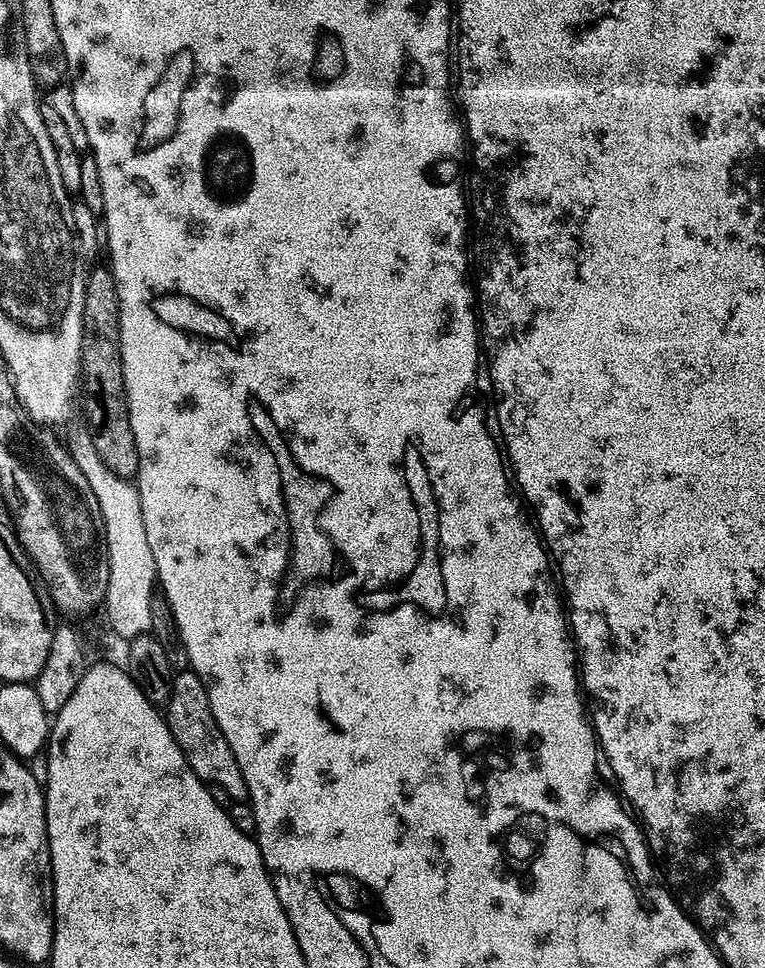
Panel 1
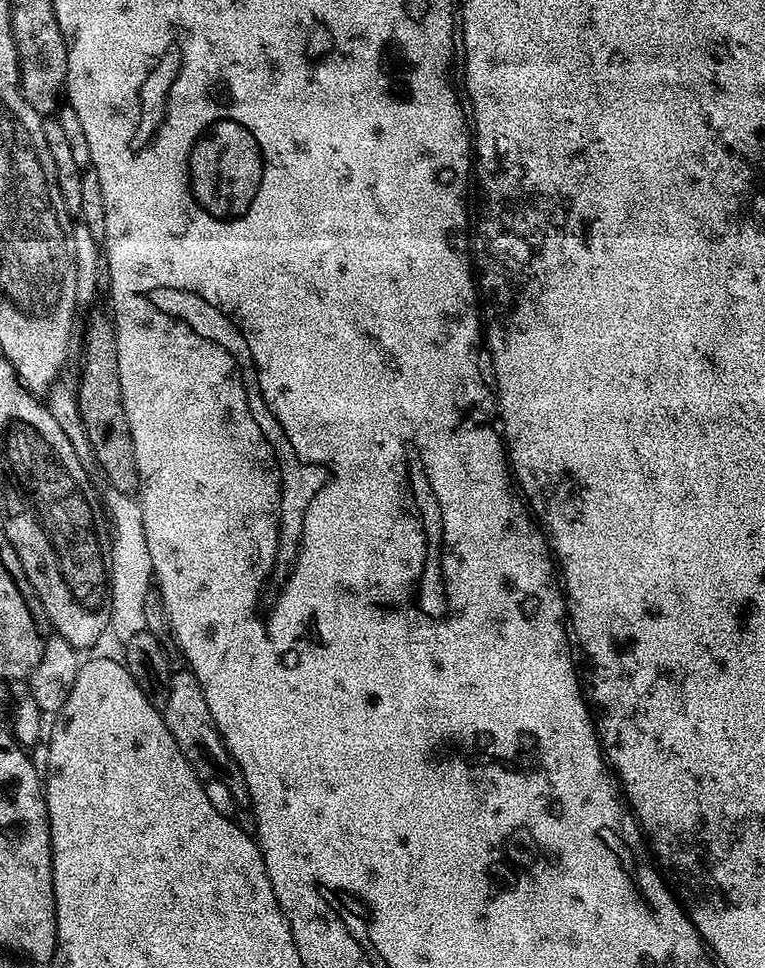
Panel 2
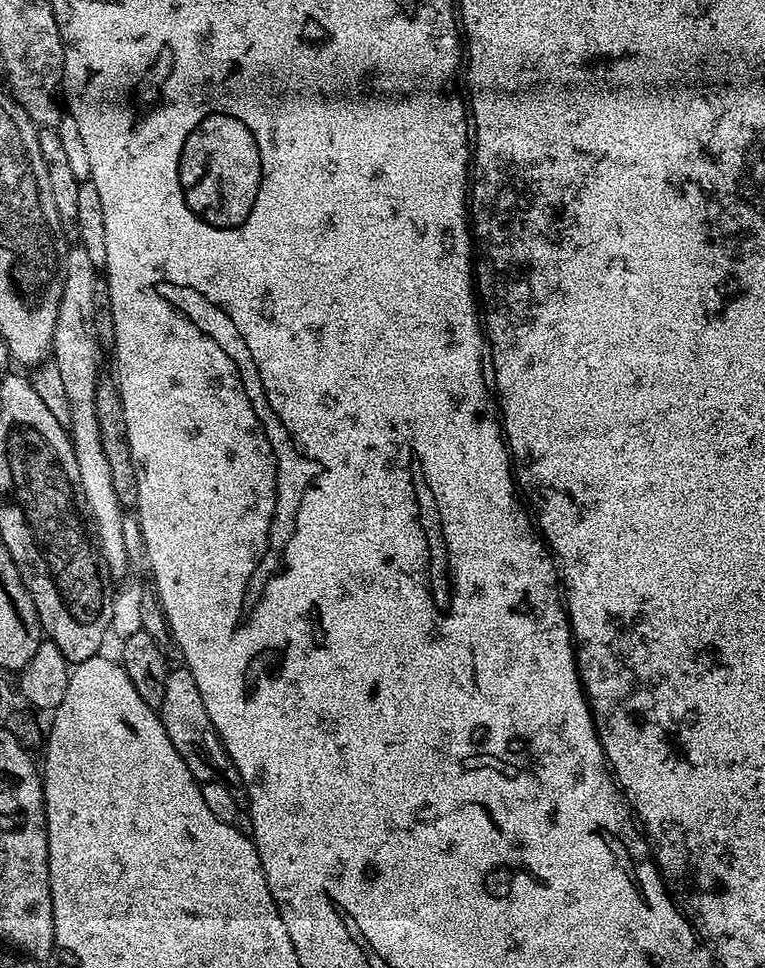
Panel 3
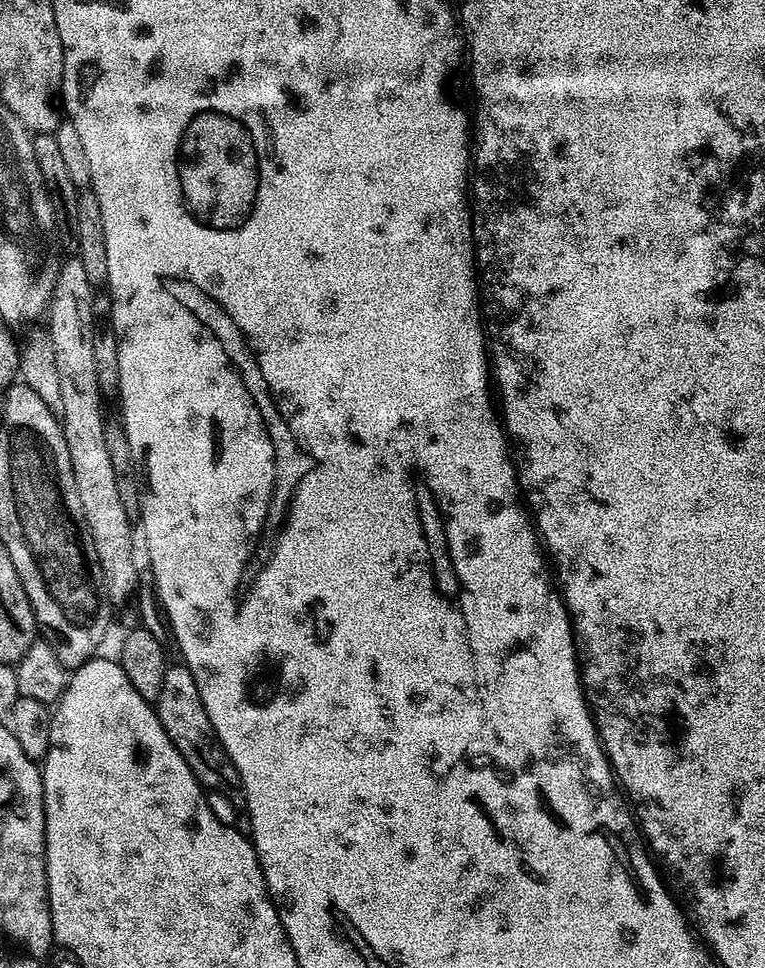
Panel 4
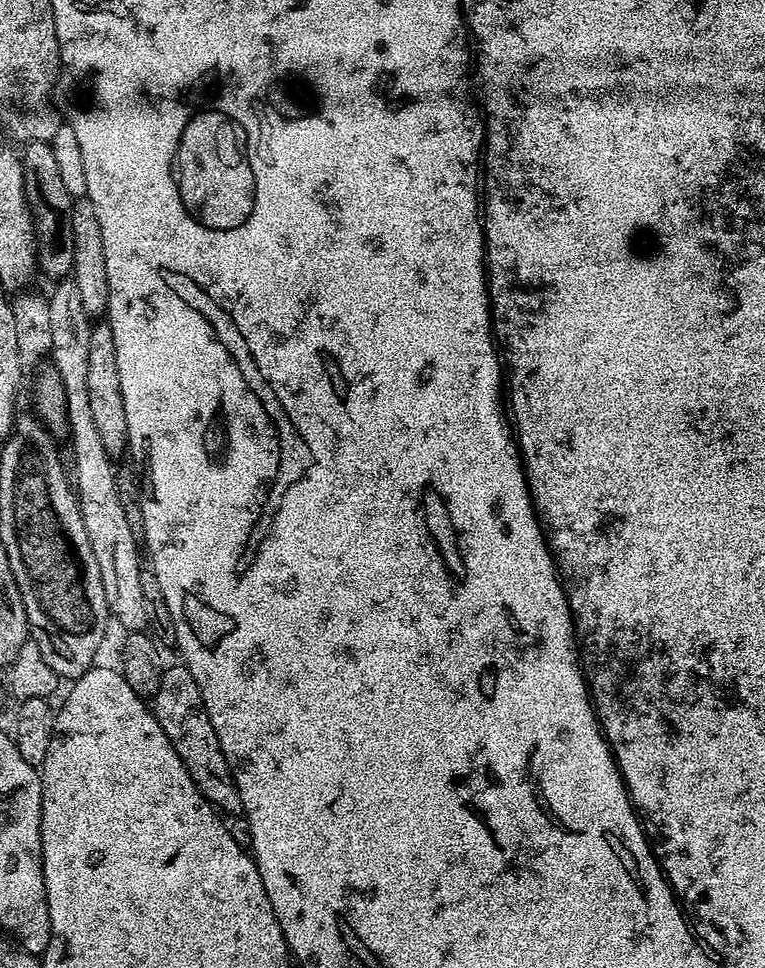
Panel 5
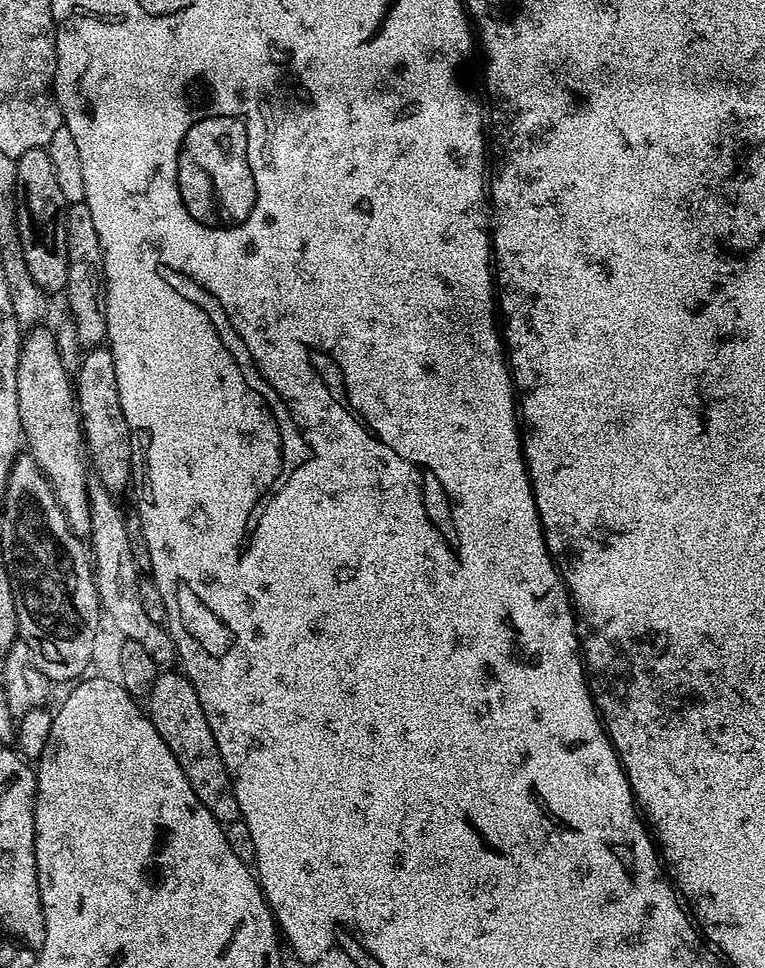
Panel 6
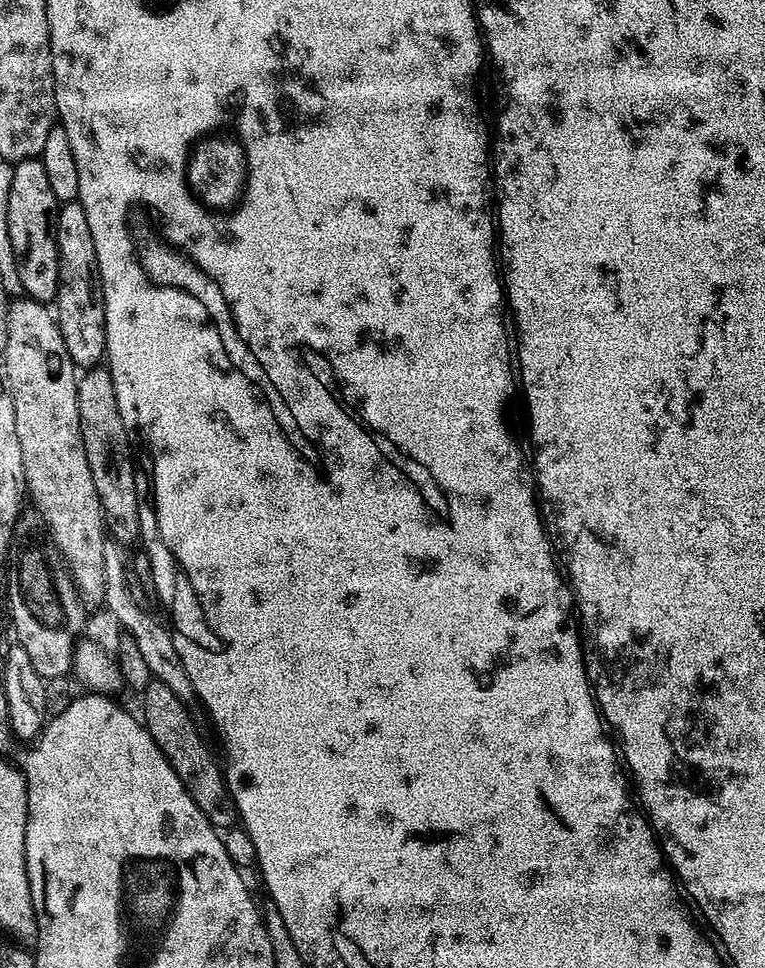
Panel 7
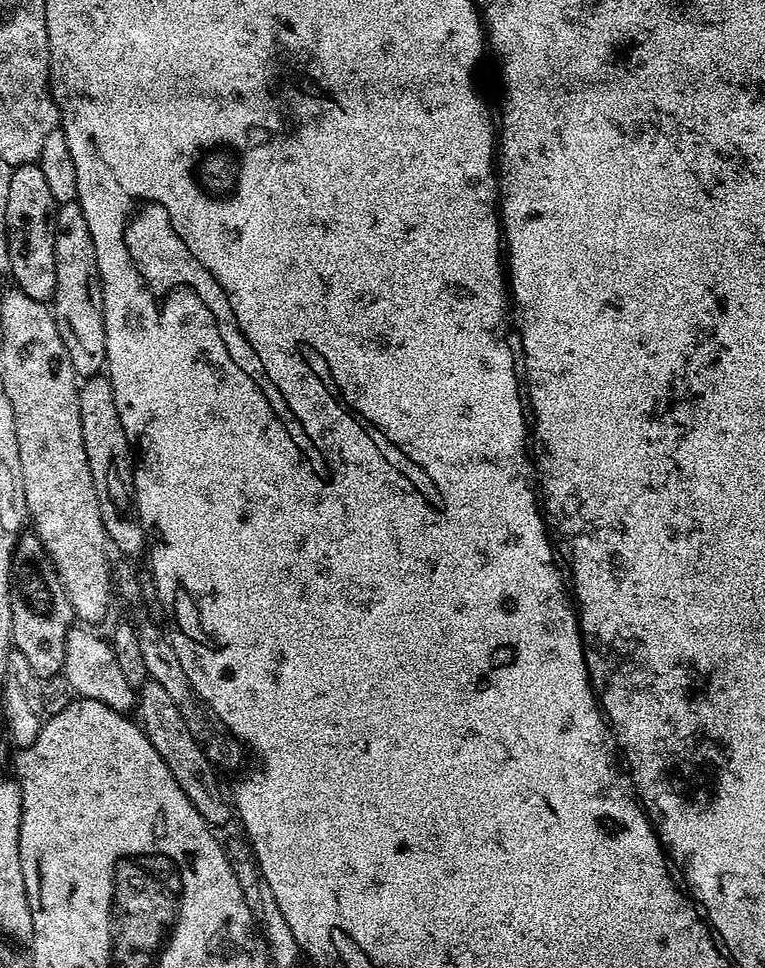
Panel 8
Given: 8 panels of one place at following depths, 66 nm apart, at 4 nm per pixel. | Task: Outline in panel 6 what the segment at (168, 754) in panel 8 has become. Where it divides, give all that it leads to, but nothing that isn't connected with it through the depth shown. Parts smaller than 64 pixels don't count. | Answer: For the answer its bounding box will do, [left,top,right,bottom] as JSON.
[146,670,242,826]

